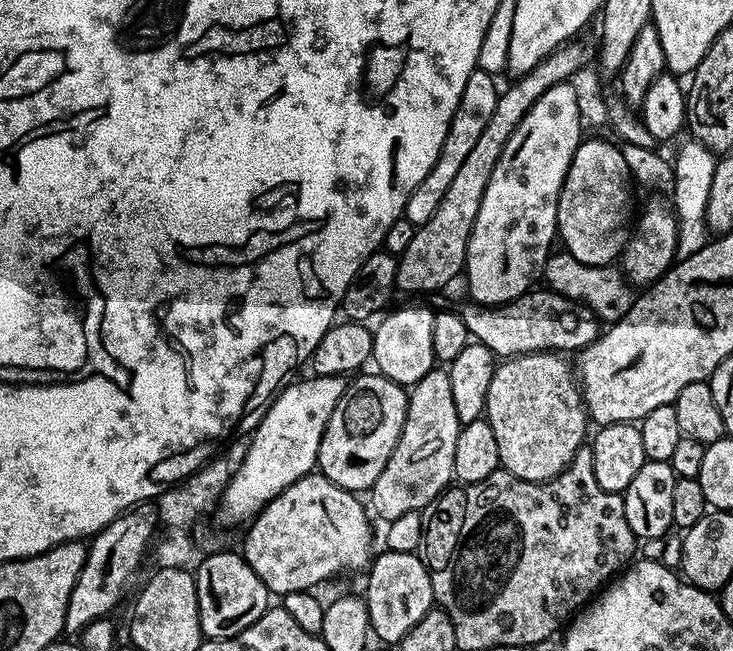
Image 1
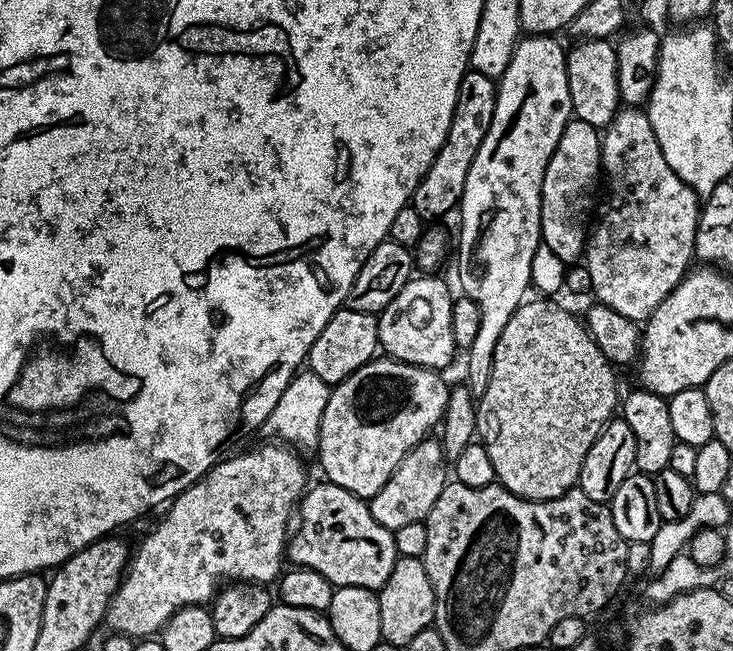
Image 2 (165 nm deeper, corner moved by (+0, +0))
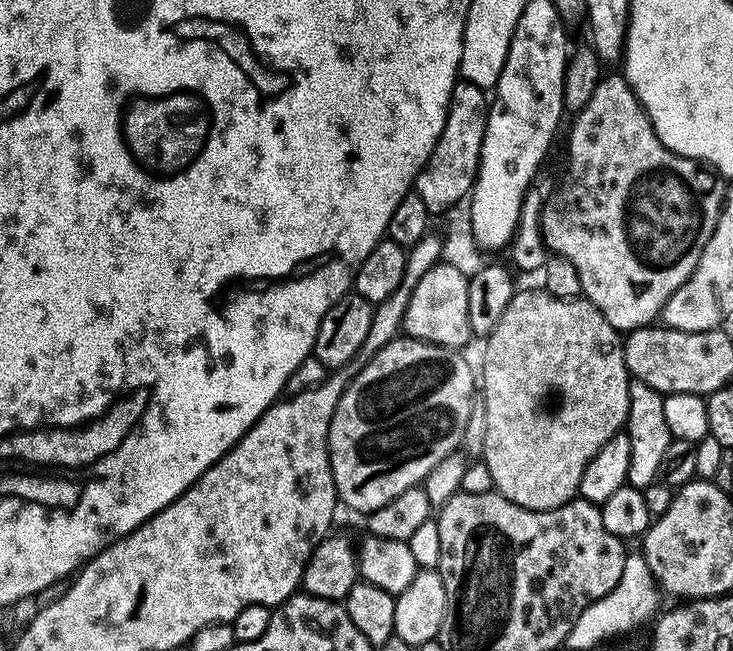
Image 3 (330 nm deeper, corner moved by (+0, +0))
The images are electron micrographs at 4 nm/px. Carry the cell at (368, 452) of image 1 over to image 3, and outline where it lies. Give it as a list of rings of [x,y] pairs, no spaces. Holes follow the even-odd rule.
[[[397,338],[391,340],[378,354],[368,357],[368,363],[361,368],[357,376],[352,377],[348,388],[342,394],[338,406],[332,415],[330,430],[328,431],[328,457],[332,463],[332,477],[336,483],[336,495],[339,503],[348,508],[353,508],[356,512],[367,514],[377,512],[382,506],[394,502],[398,494],[406,490],[423,485],[425,478],[442,462],[442,458],[453,455],[463,445],[466,434],[466,421],[470,418],[470,406],[478,392],[478,376],[472,373],[472,368],[468,365],[468,360],[464,357],[463,351],[455,348],[444,348],[440,344],[431,344],[425,340],[414,340],[411,338]]]

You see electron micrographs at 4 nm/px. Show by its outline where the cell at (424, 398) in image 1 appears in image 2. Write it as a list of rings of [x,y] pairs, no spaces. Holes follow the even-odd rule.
[[[439,439],[419,440],[402,458],[402,462],[398,462],[398,470],[394,470],[394,474],[390,474],[386,486],[382,486],[382,490],[378,490],[378,494],[370,497],[370,507],[374,519],[382,526],[393,530],[402,526],[410,526],[410,522],[427,520],[434,502],[438,502],[438,494],[442,494],[450,476],[449,469],[447,472],[444,464],[446,465],[446,457]]]

